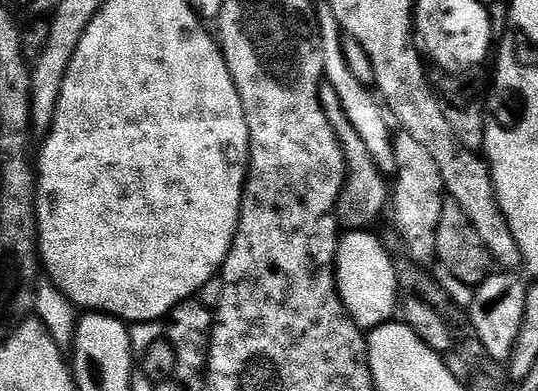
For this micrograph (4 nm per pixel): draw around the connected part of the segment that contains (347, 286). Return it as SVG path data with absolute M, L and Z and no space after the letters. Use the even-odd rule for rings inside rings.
M374 230L347 231L340 238L335 254L335 284L339 287L339 296L349 313L349 317L360 329L374 329L383 323L390 323L396 318L397 308L401 303L399 272L396 264L391 264L391 255L387 247L374 235Z

